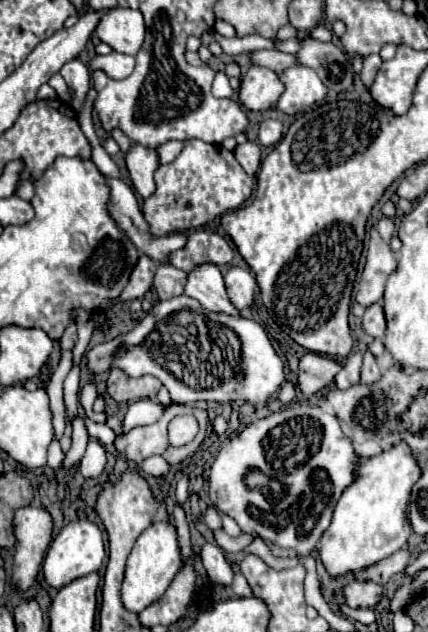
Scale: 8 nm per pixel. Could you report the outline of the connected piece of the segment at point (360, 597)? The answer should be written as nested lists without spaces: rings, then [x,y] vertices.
[[[351,579],[343,589],[341,589],[345,601],[349,607],[355,609],[373,609],[385,595],[385,587],[377,585],[373,581],[359,581],[359,579]]]

